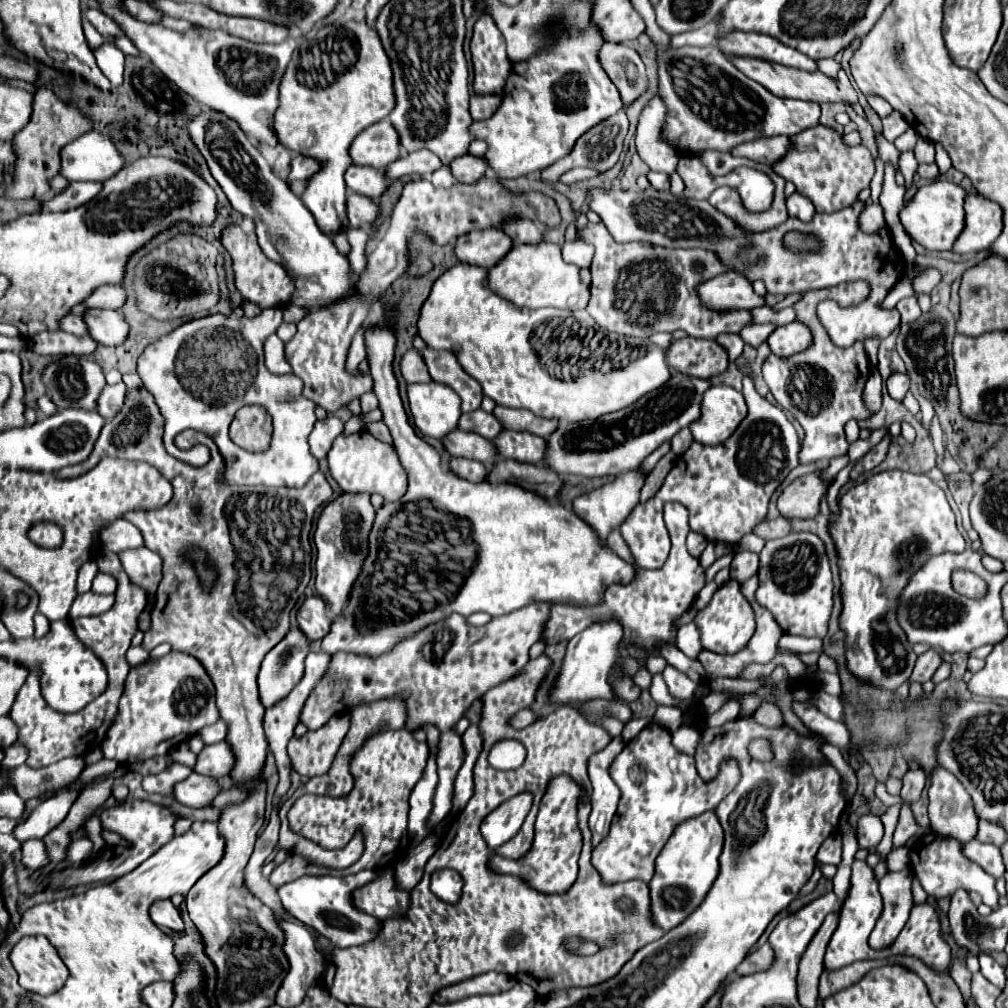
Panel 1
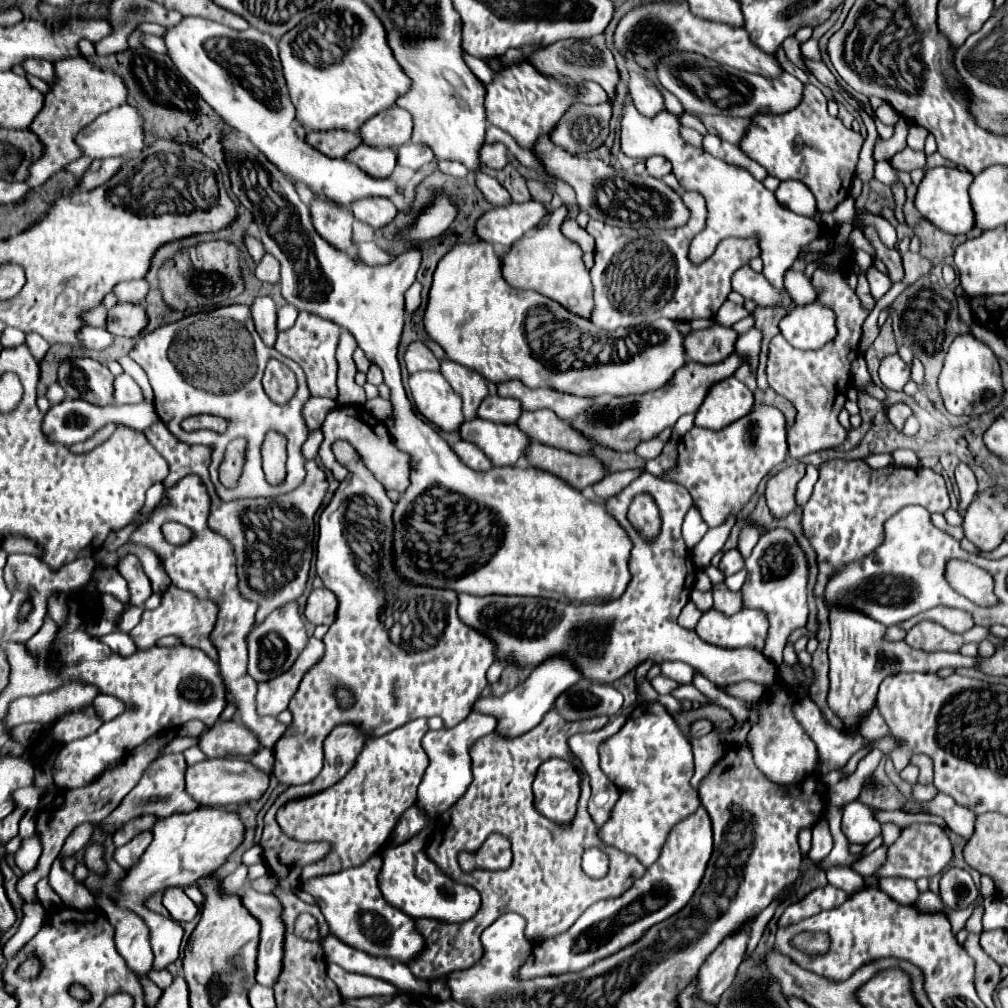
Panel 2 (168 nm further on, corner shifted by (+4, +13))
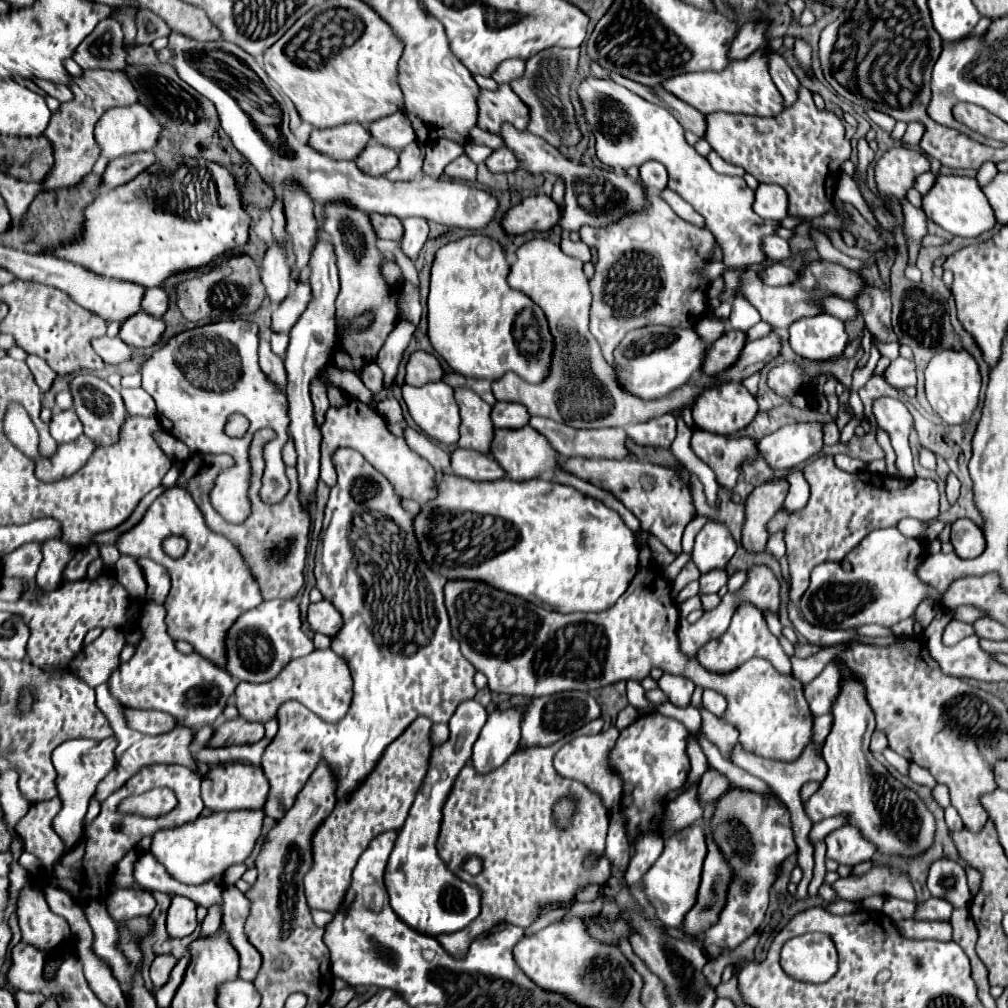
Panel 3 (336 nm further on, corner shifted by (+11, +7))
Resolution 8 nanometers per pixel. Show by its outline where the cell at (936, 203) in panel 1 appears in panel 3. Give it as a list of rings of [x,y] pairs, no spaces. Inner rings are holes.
[[[936,176],[930,192],[922,196],[922,210],[926,218],[934,220],[940,228],[960,238],[976,238],[996,224],[992,208],[988,208],[988,200],[984,198],[976,178],[966,176]]]

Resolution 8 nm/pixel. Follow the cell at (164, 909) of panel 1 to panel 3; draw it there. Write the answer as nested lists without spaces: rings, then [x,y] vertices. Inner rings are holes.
[[[172,896],[172,904],[168,908],[166,928],[172,938],[184,938],[194,932],[196,920],[196,904],[184,896]]]

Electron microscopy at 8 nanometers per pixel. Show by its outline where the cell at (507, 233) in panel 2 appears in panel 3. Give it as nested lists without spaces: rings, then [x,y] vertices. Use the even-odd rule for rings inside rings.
[[[536,194],[512,206],[502,218],[502,228],[506,234],[518,236],[528,232],[546,232],[556,222],[558,222],[558,206],[546,194]]]

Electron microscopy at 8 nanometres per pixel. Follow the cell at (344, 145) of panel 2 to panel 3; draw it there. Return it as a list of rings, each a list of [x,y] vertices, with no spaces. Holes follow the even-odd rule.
[[[354,122],[328,130],[314,130],[308,138],[308,146],[334,160],[354,160],[364,150],[368,140],[368,130]]]

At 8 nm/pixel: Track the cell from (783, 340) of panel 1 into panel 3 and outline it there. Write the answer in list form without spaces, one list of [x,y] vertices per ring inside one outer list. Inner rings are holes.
[[[816,314],[792,322],[788,342],[790,348],[802,358],[828,360],[842,354],[848,344],[848,334],[844,332],[842,320],[828,314]]]

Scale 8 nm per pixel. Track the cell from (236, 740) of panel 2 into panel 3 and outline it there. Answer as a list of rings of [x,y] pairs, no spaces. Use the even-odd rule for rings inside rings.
[[[244,718],[220,722],[208,740],[206,746],[212,748],[222,748],[222,746],[232,746],[232,744],[246,744],[246,742],[258,742],[264,738],[264,726],[256,722],[244,722]]]

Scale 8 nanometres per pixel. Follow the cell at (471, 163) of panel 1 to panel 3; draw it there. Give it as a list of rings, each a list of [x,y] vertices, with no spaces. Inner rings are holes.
[[[500,148],[500,150],[494,150],[488,156],[486,166],[488,166],[490,172],[500,174],[500,172],[512,172],[512,170],[516,170],[518,168],[518,162],[516,162],[516,156],[512,154],[512,150]]]

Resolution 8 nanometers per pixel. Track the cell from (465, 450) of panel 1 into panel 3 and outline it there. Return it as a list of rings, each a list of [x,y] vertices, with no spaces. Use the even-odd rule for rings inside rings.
[[[522,426],[522,428],[516,428],[516,430],[496,428],[494,440],[492,440],[490,446],[492,446],[490,454],[496,458],[496,462],[506,472],[506,478],[510,478],[510,480],[538,478],[546,470],[558,468],[558,462],[560,462],[560,456],[556,454],[556,450],[552,450],[552,446],[548,446],[546,438],[540,436],[536,430],[532,430],[530,426]]]

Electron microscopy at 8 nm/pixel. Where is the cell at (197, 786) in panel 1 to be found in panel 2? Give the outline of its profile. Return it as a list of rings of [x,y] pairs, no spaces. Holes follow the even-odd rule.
[[[243,758],[203,760],[195,766],[189,766],[185,778],[187,778],[187,792],[201,806],[229,806],[229,804],[259,800],[269,786],[269,774],[261,772],[249,760],[243,760]]]

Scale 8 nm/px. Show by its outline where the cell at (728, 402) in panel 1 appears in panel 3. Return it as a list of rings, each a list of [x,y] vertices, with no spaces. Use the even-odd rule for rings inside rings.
[[[722,384],[702,392],[694,406],[694,424],[702,430],[730,436],[746,428],[758,412],[756,398],[742,384]]]

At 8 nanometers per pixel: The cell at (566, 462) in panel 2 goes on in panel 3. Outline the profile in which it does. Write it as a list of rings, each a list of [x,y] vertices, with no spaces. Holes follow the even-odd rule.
[[[568,458],[558,466],[580,480],[596,484],[612,492],[638,520],[644,530],[654,534],[672,554],[682,554],[682,532],[686,524],[696,516],[688,486],[678,478],[672,468],[644,464],[638,460],[598,460],[598,458]]]

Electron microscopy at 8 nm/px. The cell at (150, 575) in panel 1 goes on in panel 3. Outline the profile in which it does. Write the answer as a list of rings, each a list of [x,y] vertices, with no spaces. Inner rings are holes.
[[[168,488],[148,508],[144,518],[128,530],[116,544],[120,554],[138,558],[146,556],[162,564],[170,578],[172,588],[164,602],[166,626],[172,640],[186,640],[198,654],[208,658],[220,668],[226,668],[226,636],[232,624],[248,610],[262,602],[256,580],[252,578],[240,552],[222,534],[214,534],[204,526],[200,508],[192,502],[192,496],[184,488]],[[178,534],[188,538],[188,550],[182,558],[174,560],[162,550],[162,538]]]

